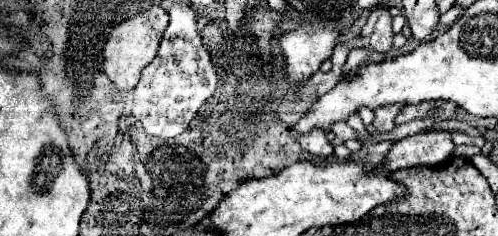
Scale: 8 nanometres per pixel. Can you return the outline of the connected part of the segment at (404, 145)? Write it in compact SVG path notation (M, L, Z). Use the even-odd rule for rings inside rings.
M427 131L413 137L405 137L389 149L385 157L385 169L397 171L405 167L429 165L437 167L445 163L453 155L453 141L447 131Z

